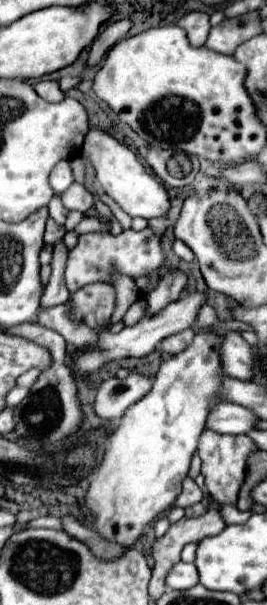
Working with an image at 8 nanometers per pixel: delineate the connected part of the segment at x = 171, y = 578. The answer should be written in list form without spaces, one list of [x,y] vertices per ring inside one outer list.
[[[180,561],[180,563],[170,571],[170,575],[168,575],[168,579],[166,579],[166,585],[168,585],[168,589],[190,589],[190,587],[194,587],[198,581],[200,581],[200,577],[198,577],[196,565],[194,565],[194,563],[182,563],[182,561]]]

